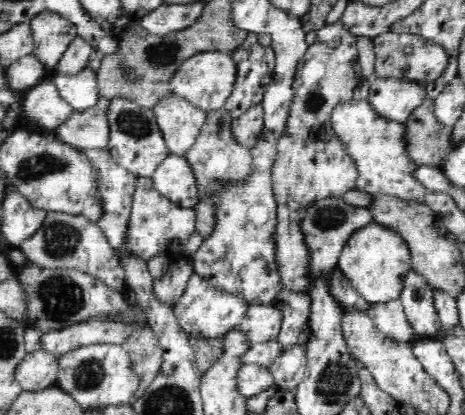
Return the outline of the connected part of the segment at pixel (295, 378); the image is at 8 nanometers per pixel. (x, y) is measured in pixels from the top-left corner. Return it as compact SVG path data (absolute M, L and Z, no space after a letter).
M296 343L282 350L269 366L275 383L284 390L295 390L307 369L307 356L303 345Z

